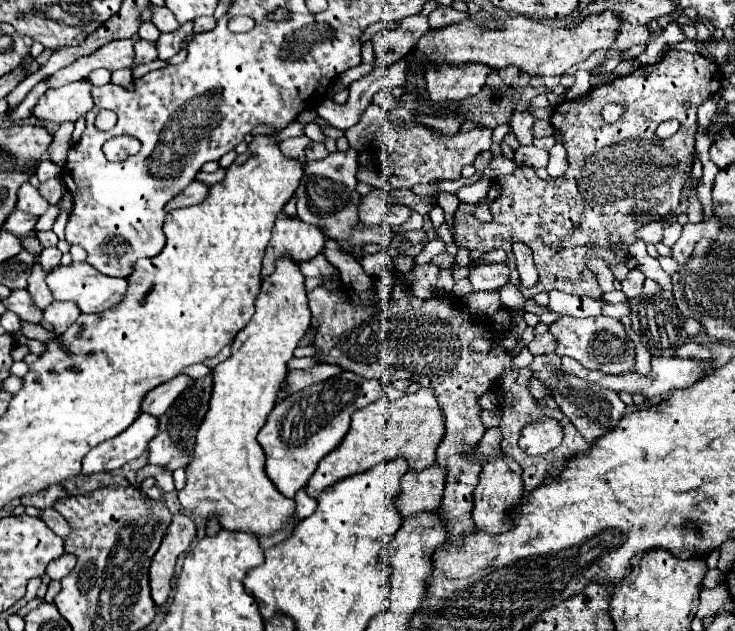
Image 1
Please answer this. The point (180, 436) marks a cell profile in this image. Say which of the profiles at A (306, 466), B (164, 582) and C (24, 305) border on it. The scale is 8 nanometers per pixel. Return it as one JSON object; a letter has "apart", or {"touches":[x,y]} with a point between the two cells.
{"A":"apart","B":"apart","C":"apart"}

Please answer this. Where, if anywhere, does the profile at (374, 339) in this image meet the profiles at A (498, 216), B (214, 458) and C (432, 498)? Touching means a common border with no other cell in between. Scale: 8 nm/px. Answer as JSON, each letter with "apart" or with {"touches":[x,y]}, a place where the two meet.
{"A":"apart","B":{"touches":[309,309]},"C":{"touches":[444,483]}}

